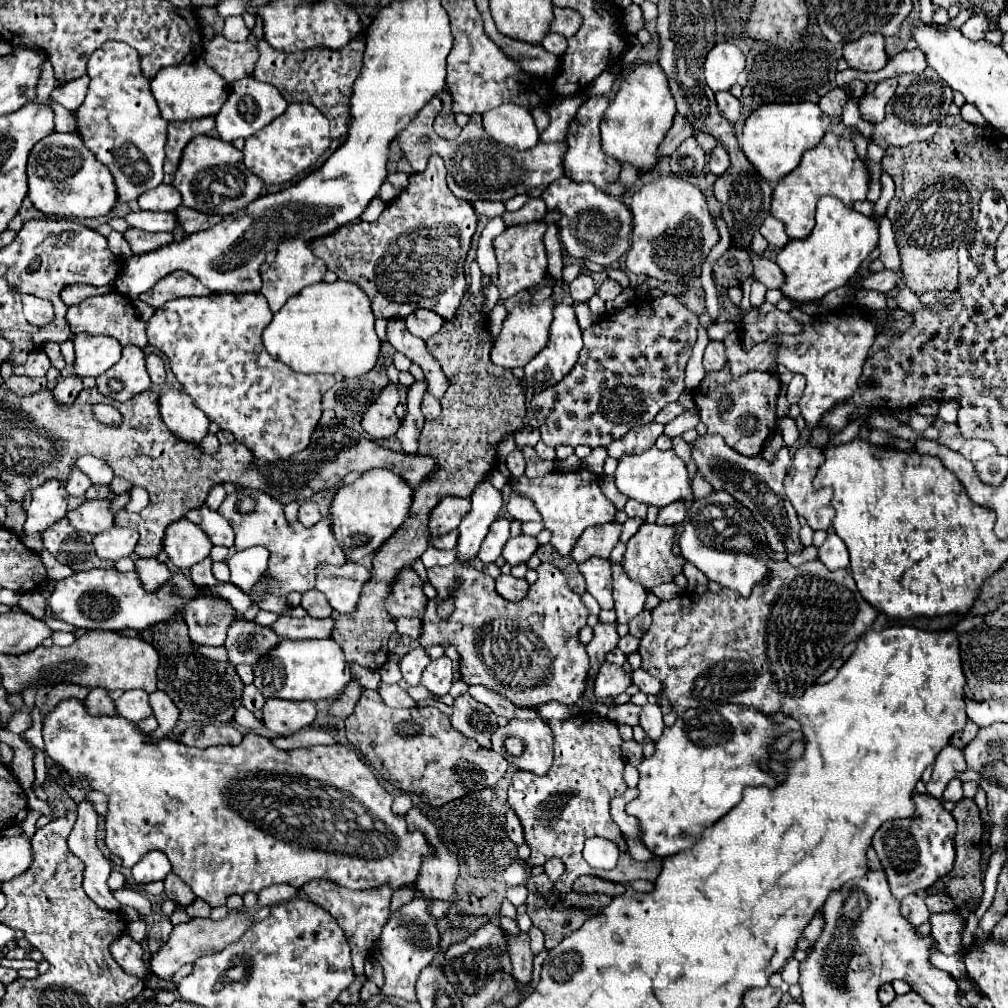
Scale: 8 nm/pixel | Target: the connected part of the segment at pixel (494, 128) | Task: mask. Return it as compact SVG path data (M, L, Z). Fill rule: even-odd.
M501 104L485 112L483 128L491 138L515 150L529 150L539 140L539 130L531 112L517 104Z

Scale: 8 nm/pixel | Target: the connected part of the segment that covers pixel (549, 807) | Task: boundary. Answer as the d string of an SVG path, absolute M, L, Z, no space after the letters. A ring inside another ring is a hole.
M585 712L567 720L553 720L549 722L549 726L555 738L555 760L549 772L543 776L515 772L509 784L507 802L519 816L525 830L525 842L531 848L531 856L525 862L529 866L537 866L545 864L549 858L563 860L565 872L555 882L557 890L561 892L571 892L571 884L583 874L591 874L615 884L629 884L639 878L655 882L661 872L661 862L635 862L627 850L627 842L619 826L609 816L611 800L625 794L627 790L627 784L623 780L625 760L621 756L623 738L617 730L617 724L609 718ZM589 836L609 838L619 846L621 856L613 870L595 870L583 860L581 850L583 842Z

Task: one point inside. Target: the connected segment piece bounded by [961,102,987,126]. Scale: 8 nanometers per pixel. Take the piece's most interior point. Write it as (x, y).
(968, 111)

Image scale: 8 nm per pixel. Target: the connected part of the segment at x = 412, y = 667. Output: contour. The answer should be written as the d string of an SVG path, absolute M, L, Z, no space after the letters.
M419 646L419 648L413 648L411 652L407 652L401 662L399 662L399 668L401 668L401 674L403 674L403 680L409 684L409 686L419 686L421 684L421 674L423 670L427 668L429 664L429 656L425 654L425 650Z

